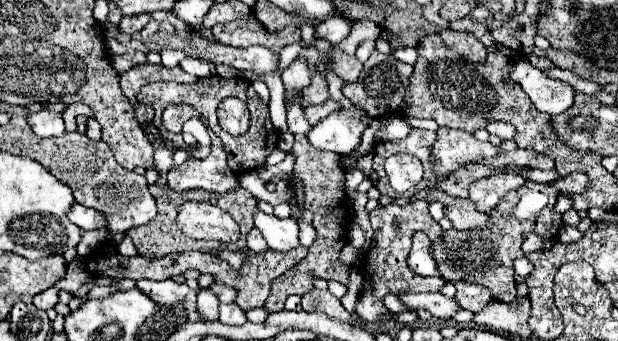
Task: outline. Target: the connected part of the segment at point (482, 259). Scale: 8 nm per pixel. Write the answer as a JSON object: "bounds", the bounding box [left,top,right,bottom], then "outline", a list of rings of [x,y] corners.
{"bounds":[431,172,589,302],"outline":[[[573,172],[571,176],[555,182],[555,184],[537,184],[525,180],[523,186],[511,190],[497,204],[495,212],[489,214],[489,222],[483,228],[473,230],[445,230],[437,242],[431,244],[431,254],[437,262],[441,276],[447,282],[465,280],[473,284],[487,286],[491,290],[493,300],[511,302],[517,296],[515,278],[513,278],[513,260],[521,258],[523,234],[533,232],[543,236],[543,246],[547,248],[549,240],[557,236],[561,226],[561,214],[555,212],[555,200],[561,192],[579,194],[589,188],[589,180],[583,172]]]}

